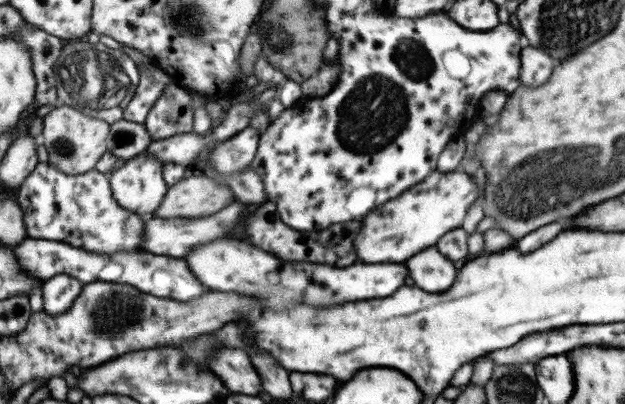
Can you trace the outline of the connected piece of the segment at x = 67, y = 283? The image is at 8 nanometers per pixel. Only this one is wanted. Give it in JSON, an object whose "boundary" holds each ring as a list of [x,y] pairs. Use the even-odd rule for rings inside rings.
{"boundary":[[[57,275],[43,285],[45,310],[49,315],[67,313],[73,301],[81,295],[83,283],[71,275]]]}

